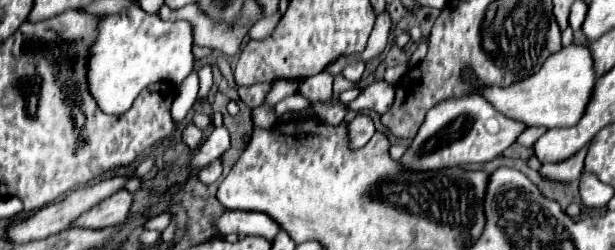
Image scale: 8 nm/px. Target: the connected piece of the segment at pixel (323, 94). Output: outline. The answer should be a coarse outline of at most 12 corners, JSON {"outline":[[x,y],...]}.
{"outline":[[323,71],[300,82],[310,103],[331,100],[334,77]]}

